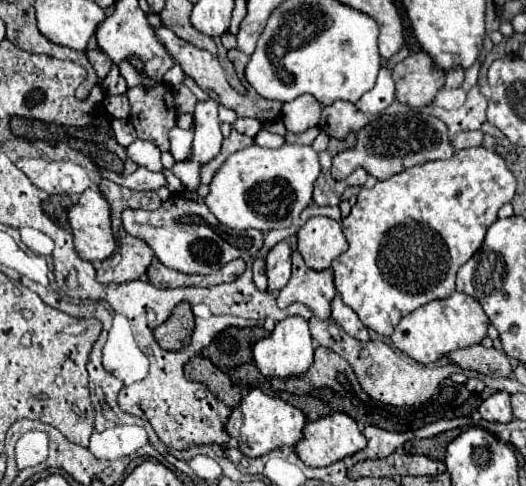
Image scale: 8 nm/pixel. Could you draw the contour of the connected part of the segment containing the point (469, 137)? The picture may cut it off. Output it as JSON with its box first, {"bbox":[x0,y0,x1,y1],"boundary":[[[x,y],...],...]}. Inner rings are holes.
{"bbox":[452,132,484,150],"boundary":[[[460,132],[452,140],[452,146],[454,146],[454,150],[464,150],[464,148],[480,146],[482,144],[482,136],[484,136],[482,132]]]}

